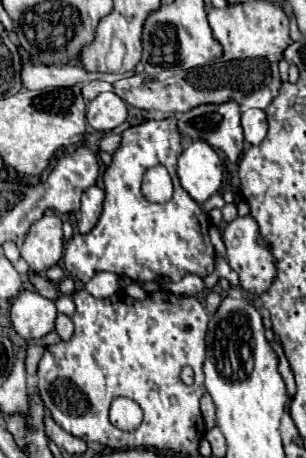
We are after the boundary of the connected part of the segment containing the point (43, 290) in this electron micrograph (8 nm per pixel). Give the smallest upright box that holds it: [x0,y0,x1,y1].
[30,273,58,300]

